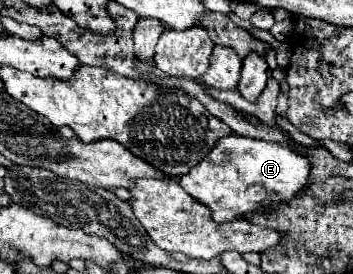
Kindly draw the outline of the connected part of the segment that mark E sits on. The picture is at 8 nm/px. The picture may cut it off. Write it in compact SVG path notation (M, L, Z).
M237 133L227 135L217 143L217 147L181 177L179 185L199 203L205 203L213 211L217 223L237 219L249 211L261 211L273 203L293 199L301 189L305 189L309 179L309 161L277 143L241 137Z

